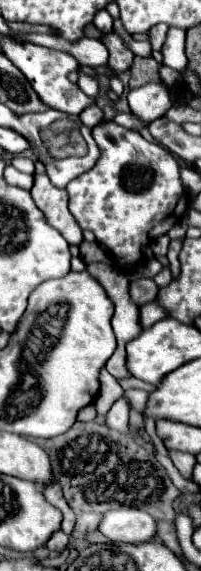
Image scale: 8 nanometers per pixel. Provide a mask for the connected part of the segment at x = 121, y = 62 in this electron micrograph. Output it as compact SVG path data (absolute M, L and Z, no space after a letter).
M110 34L110 36L104 36L102 42L106 44L108 52L110 52L110 60L108 60L108 66L112 68L112 72L122 72L126 68L132 66L132 58L134 54L122 44L122 40L118 38L118 34Z

